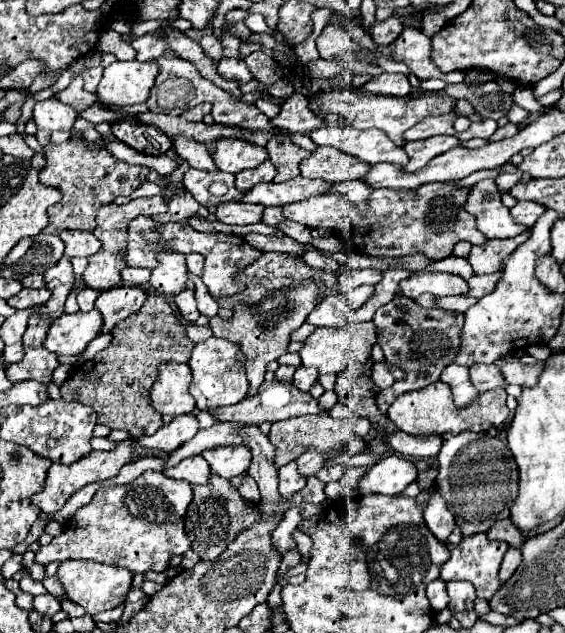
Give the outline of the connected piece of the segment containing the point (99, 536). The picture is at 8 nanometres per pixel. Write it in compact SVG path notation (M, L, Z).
M153 470L143 472L131 484L99 488L93 500L79 508L63 526L63 532L35 552L35 560L45 566L49 562L83 558L127 568L133 574L147 570L163 572L169 568L171 556L183 554L191 548L183 530L189 502L191 484L175 482Z

